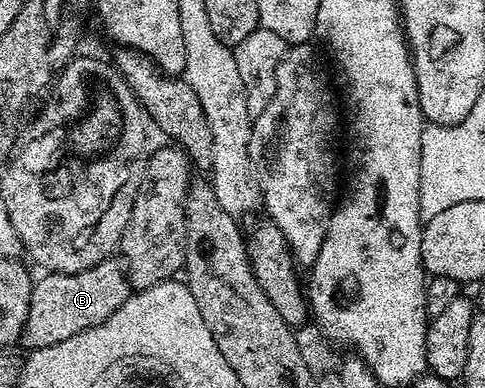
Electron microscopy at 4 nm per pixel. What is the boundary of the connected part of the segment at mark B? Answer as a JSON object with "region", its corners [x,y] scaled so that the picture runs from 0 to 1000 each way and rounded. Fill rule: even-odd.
{"region":[[[233,660],[161,706],[101,701],[91,711],[95,716],[78,714],[70,724],[52,853],[39,874],[41,889],[52,889],[60,907],[146,876],[146,866],[163,866],[163,856],[212,835],[212,825],[227,820],[270,755],[264,704]]]}

